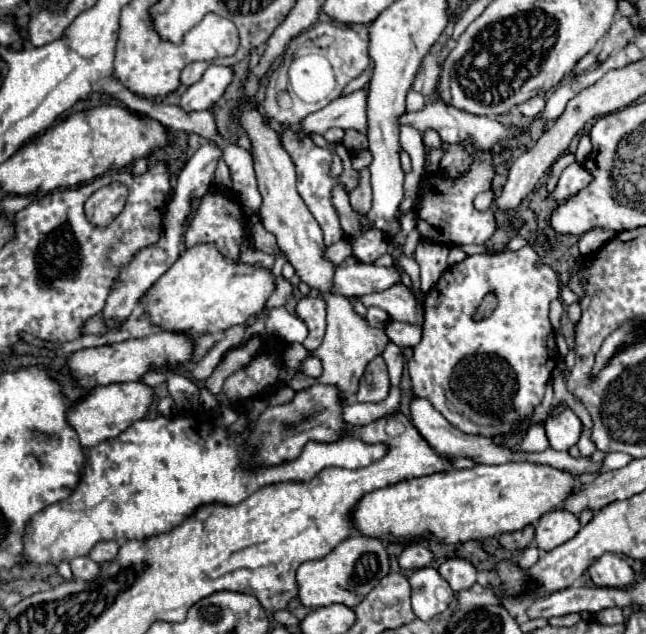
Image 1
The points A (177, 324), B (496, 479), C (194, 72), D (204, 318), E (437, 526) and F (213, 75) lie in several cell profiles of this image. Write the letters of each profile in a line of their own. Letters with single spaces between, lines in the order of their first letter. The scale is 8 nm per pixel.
A D
B E
C
F

